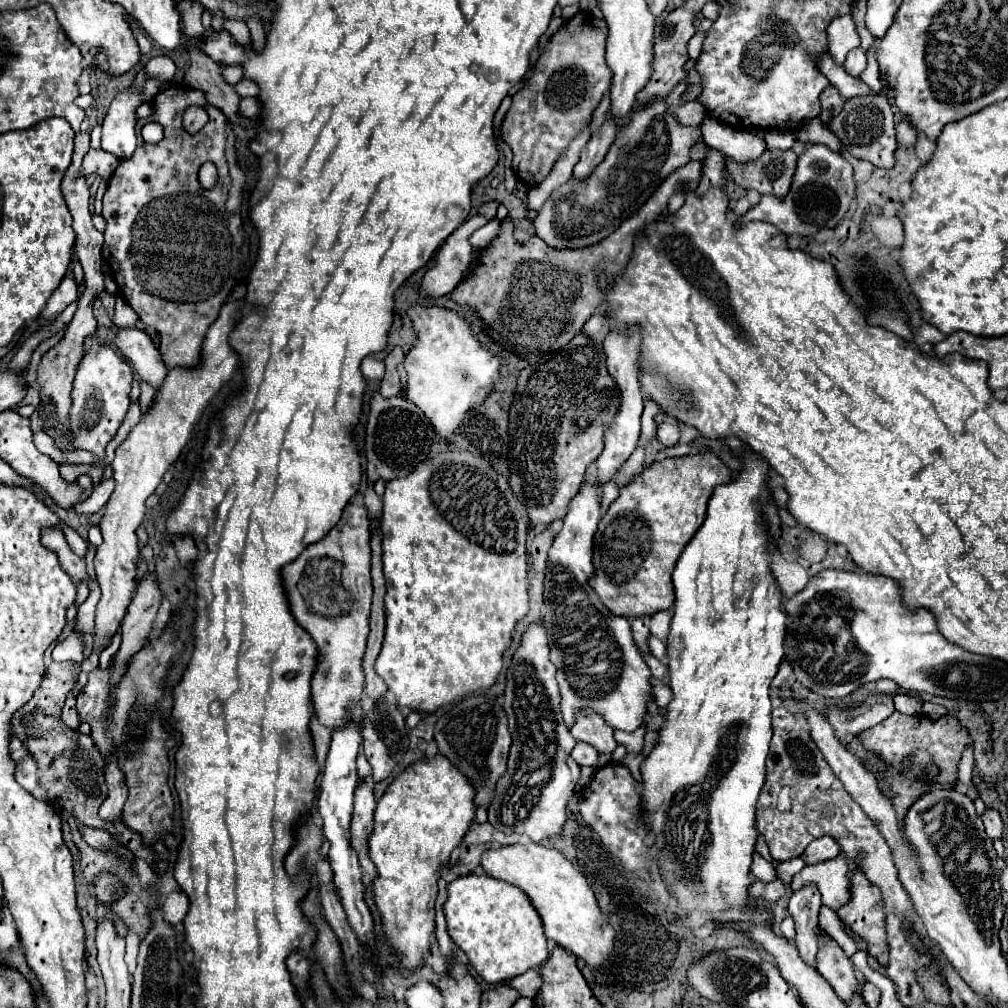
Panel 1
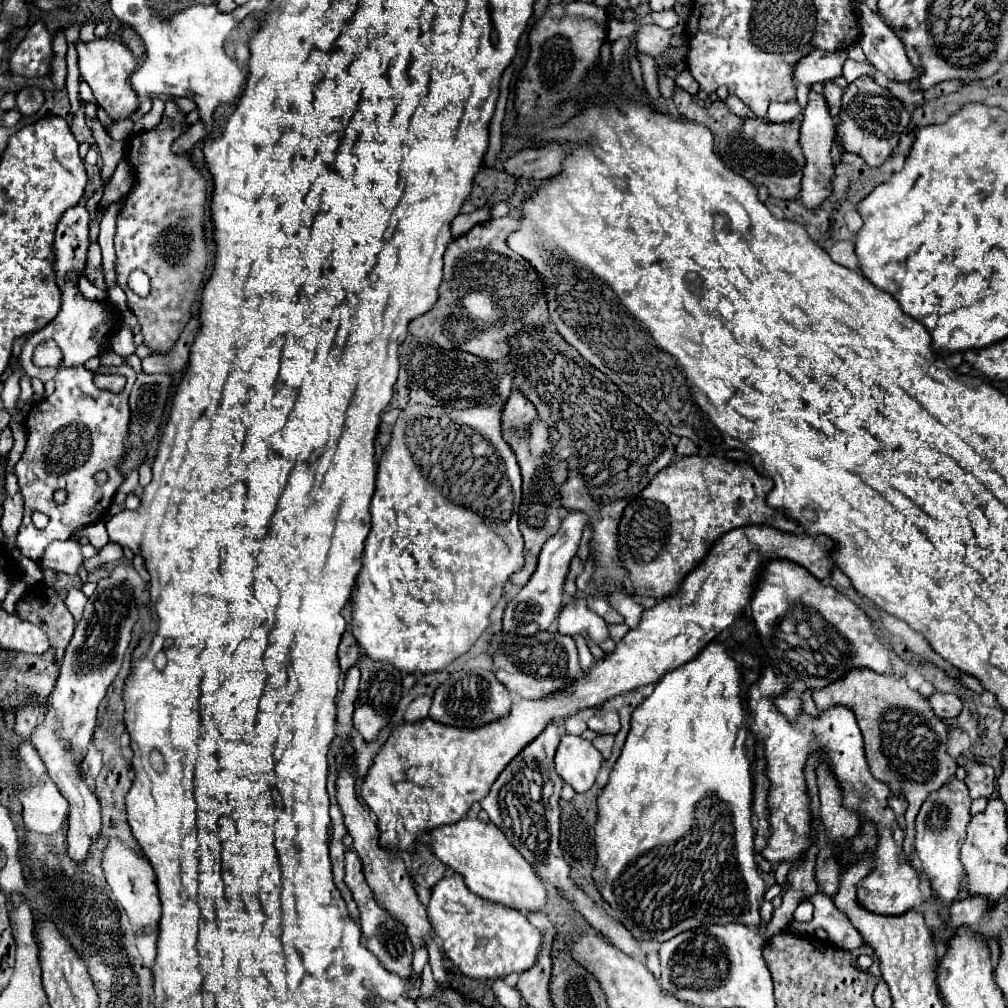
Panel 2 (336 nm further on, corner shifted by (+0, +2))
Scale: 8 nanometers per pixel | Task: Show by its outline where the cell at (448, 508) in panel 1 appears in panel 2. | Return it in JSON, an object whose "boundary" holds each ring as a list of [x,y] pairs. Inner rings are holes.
{"boundary":[[[506,373],[498,383],[498,399],[488,405],[480,407],[474,405],[464,411],[446,409],[446,407],[424,407],[424,405],[408,405],[402,409],[398,421],[392,427],[392,441],[378,463],[376,475],[376,493],[372,497],[372,533],[366,537],[364,557],[362,557],[362,571],[356,581],[356,591],[352,595],[352,619],[354,619],[354,637],[364,655],[376,661],[392,663],[402,673],[440,673],[460,655],[464,655],[488,629],[490,613],[494,605],[504,595],[504,585],[510,579],[510,573],[516,573],[524,565],[524,543],[518,529],[518,509],[522,499],[522,477],[516,463],[514,453],[510,451],[508,443],[500,435],[500,411],[504,401],[510,397],[514,387],[514,373]]]}

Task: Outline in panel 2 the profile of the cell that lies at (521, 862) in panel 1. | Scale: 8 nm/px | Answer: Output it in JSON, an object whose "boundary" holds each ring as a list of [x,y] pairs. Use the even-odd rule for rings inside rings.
{"boundary":[[[460,819],[456,825],[444,825],[430,831],[430,835],[434,837],[434,855],[444,865],[464,875],[468,889],[476,895],[512,907],[520,913],[534,913],[546,905],[546,887],[542,879],[520,855],[520,851],[508,843],[506,835],[494,823],[484,823],[480,819]]]}

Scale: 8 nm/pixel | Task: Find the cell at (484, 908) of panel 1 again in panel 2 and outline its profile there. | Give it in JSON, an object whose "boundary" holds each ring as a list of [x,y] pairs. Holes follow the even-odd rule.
{"boundary":[[[448,875],[432,887],[428,917],[434,933],[444,941],[444,951],[458,969],[476,979],[500,979],[510,973],[528,971],[542,947],[542,933],[530,925],[528,917],[506,905],[488,901],[468,891],[462,875]]]}

